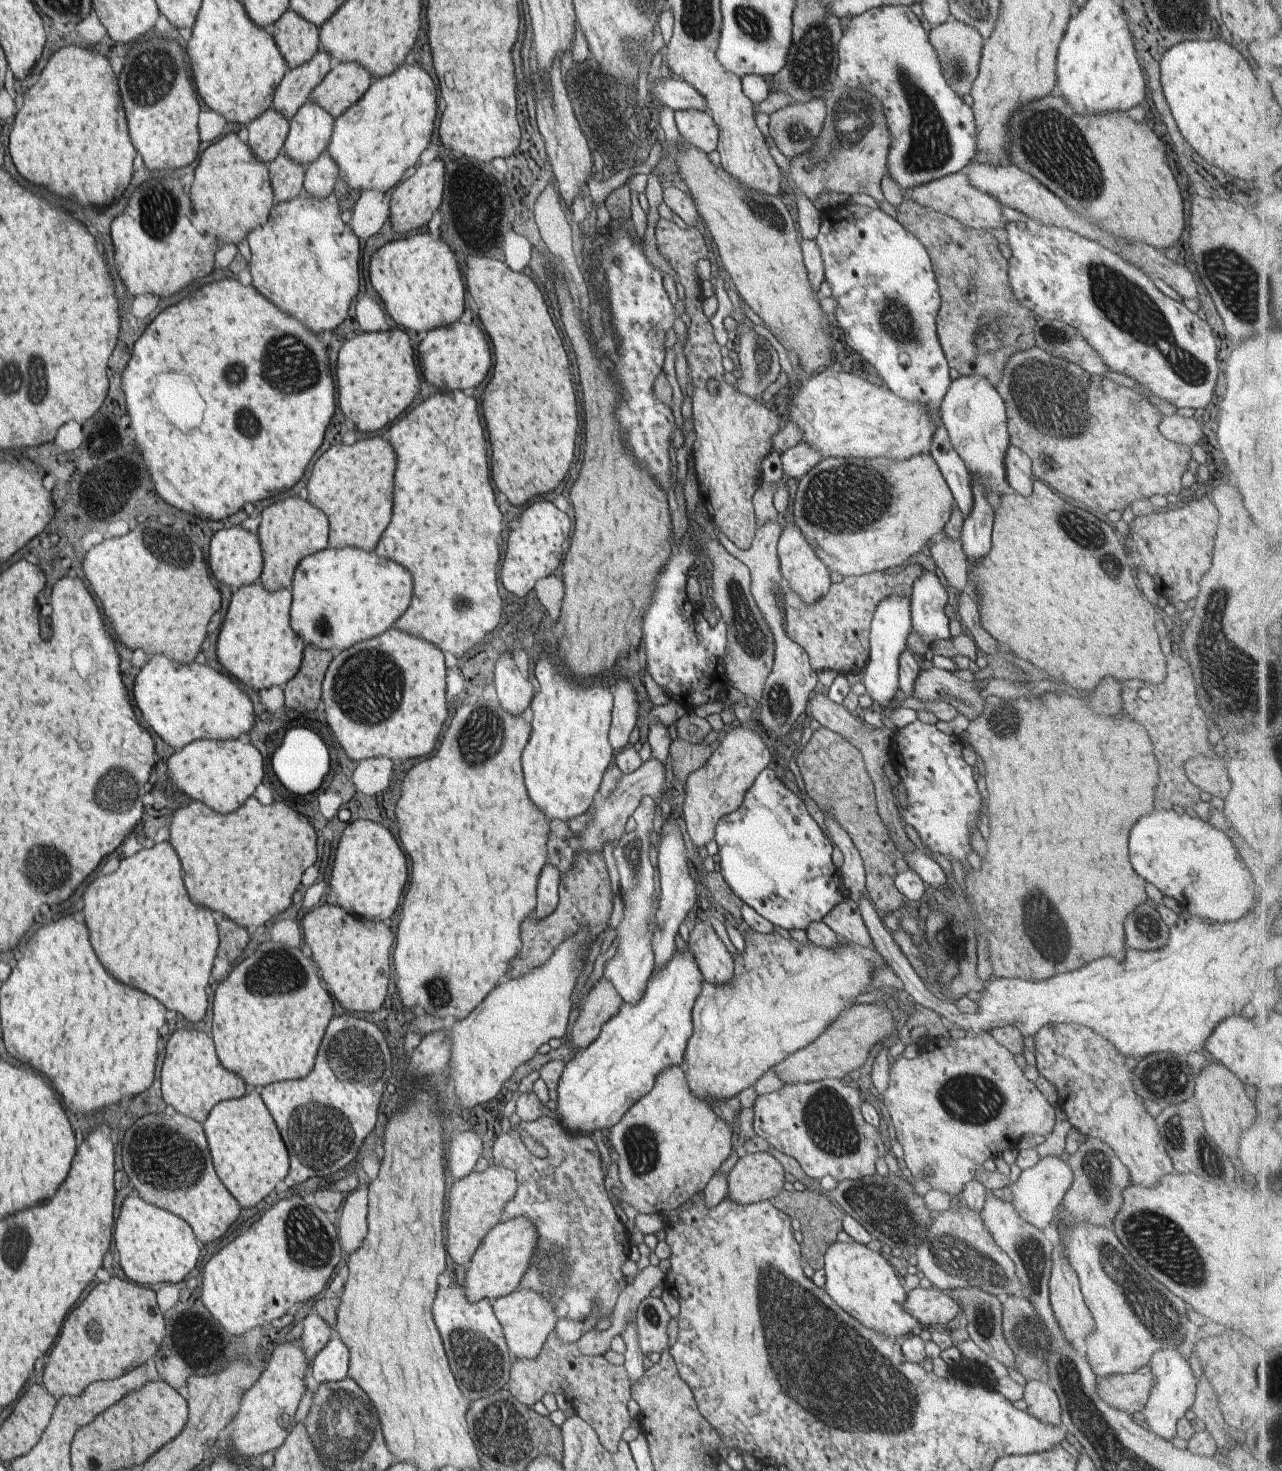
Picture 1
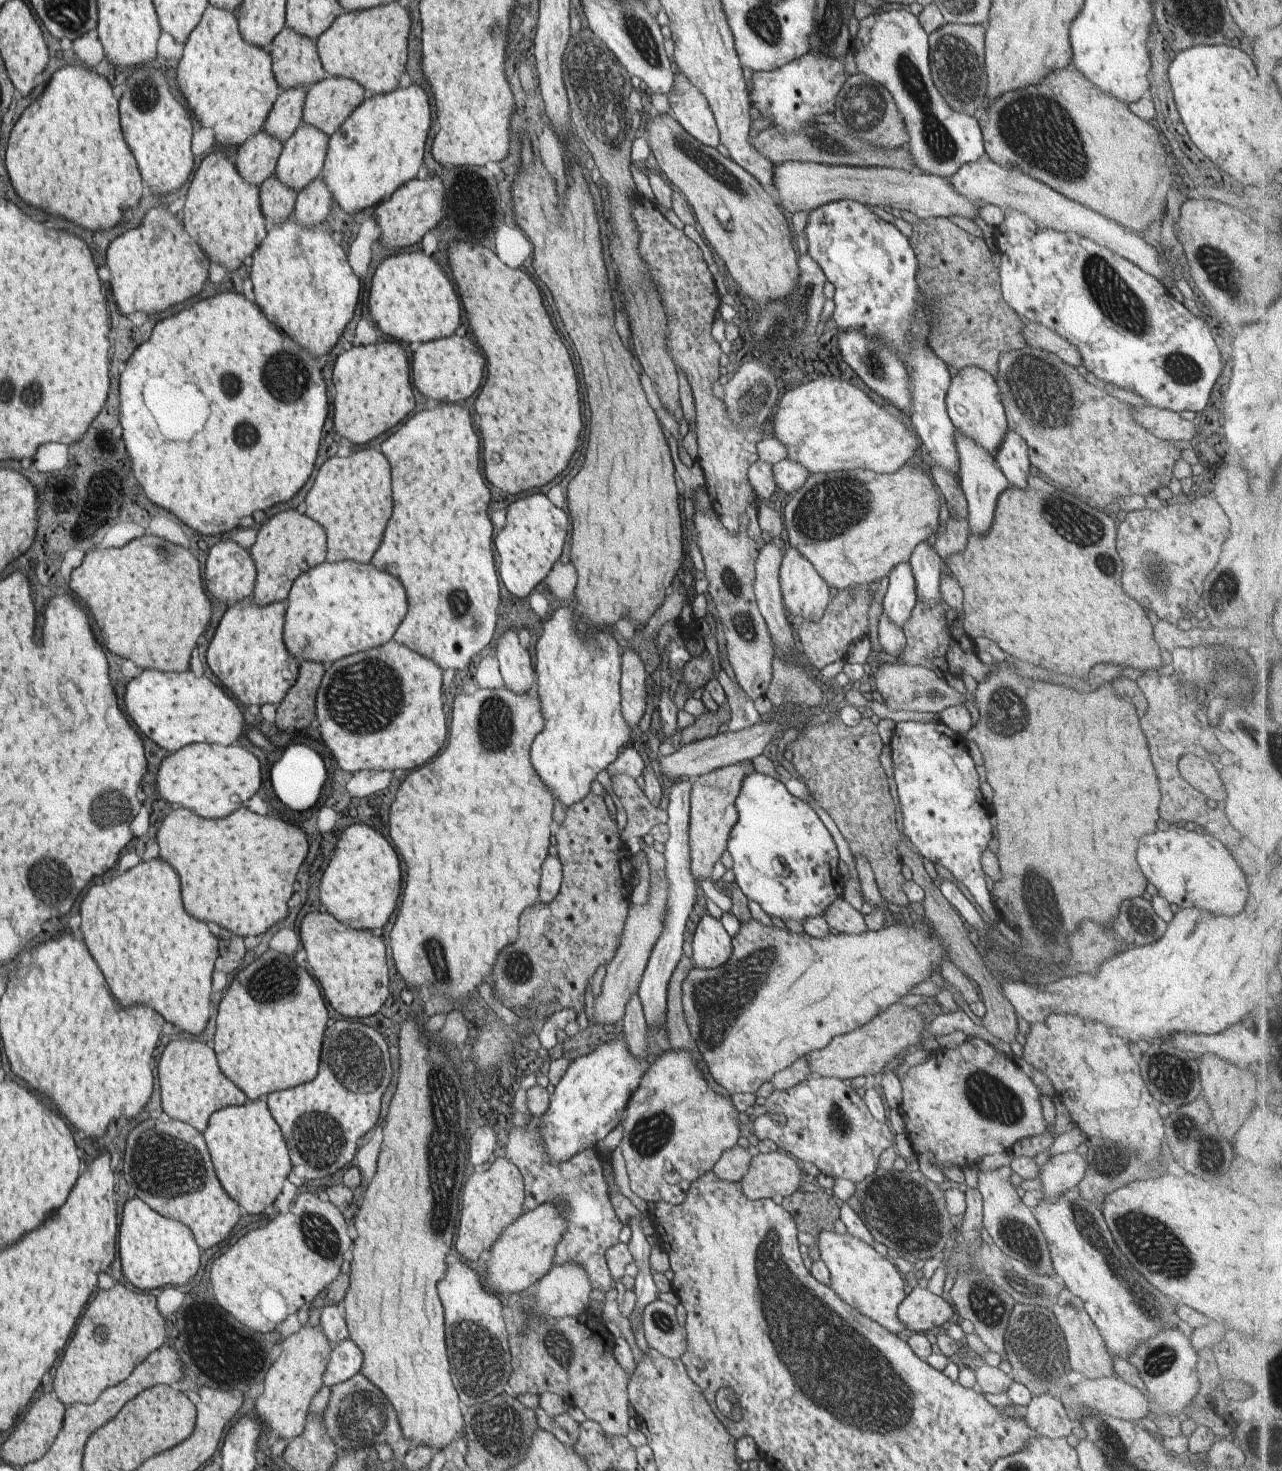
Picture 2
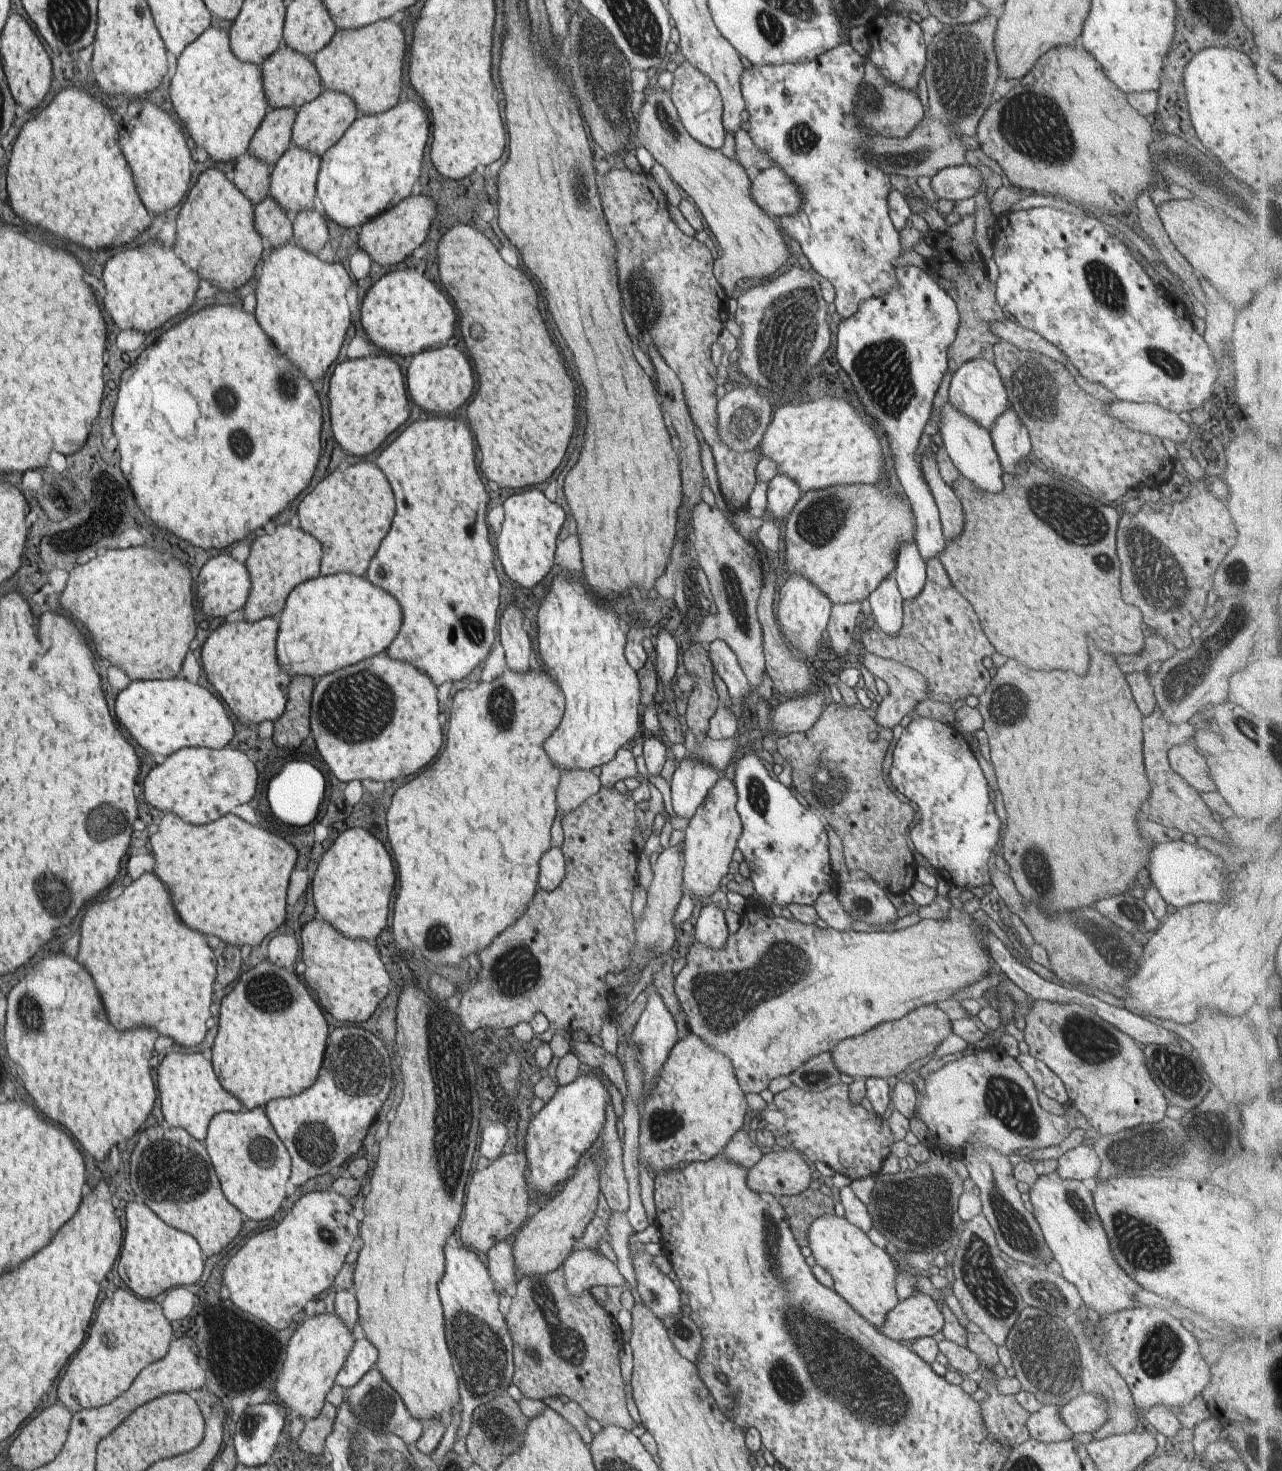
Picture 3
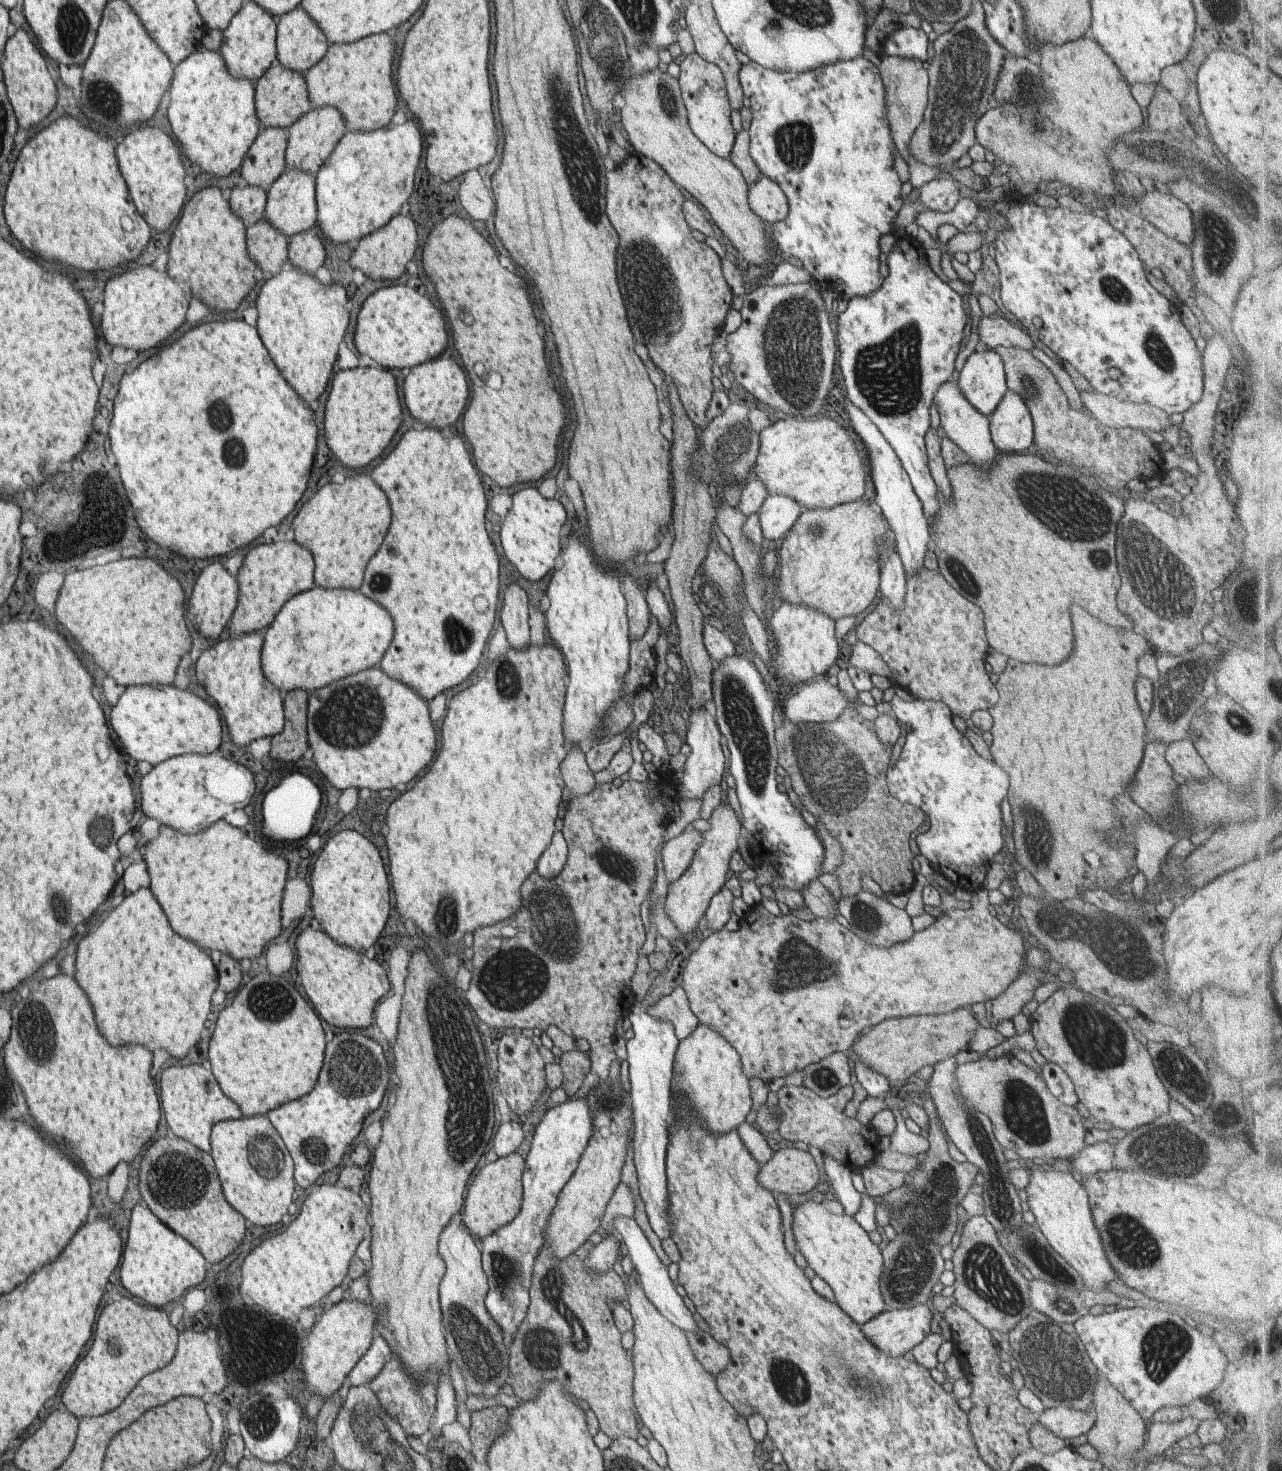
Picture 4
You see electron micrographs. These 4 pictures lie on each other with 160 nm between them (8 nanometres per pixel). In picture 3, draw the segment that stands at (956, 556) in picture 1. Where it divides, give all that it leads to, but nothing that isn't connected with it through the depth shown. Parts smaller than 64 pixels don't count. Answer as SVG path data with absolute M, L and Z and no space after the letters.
M935 451L924 452L921 458L921 467L923 476L934 495L946 541L956 538L963 529L965 514L960 499L940 474Z

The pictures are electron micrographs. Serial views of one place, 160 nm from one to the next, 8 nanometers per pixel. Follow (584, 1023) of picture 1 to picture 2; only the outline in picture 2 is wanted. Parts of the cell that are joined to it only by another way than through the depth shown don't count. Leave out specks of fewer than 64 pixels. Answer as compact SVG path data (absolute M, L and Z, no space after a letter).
M647 846L646 853L649 858L649 868L651 870L648 900L643 905L631 904L628 909L621 943L616 948L617 953L607 964L602 984L602 994L596 997L594 1001L594 1024L614 1024L622 1020L628 1001L639 990L639 984L641 983L643 972L647 967L648 959L663 931L663 922L667 914L667 900L669 897L669 880L665 871L665 856L657 852L653 846Z

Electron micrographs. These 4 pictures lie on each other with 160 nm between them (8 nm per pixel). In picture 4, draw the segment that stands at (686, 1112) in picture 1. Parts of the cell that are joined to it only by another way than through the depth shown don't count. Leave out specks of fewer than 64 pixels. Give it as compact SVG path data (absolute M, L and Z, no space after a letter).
M699 1025L688 1038L679 1042L670 1082L672 1119L682 1102L714 1134L728 1134L738 1129L751 1112L749 1080L742 1072L738 1052L712 1028Z

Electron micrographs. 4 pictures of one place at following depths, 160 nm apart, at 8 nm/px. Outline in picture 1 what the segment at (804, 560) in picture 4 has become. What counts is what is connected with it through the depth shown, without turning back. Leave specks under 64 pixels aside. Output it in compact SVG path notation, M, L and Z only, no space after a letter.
M930 454L903 461L828 457L798 482L792 516L831 573L857 577L908 562L924 545L943 535L954 504L950 487Z

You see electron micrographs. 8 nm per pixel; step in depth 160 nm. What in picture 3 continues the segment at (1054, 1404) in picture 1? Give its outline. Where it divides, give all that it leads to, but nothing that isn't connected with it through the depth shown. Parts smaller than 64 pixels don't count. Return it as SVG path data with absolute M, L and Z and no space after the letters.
M1042 1405L1040 1410L1031 1413L1027 1429L1034 1440L1059 1443L1072 1439L1073 1432L1061 1421L1058 1409L1056 1405Z

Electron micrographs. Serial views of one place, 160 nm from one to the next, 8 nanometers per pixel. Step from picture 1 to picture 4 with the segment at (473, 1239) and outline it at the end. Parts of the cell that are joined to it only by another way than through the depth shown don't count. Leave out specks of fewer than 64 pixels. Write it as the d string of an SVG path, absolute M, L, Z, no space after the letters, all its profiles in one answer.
M518 1153L499 1157L495 1162L482 1166L468 1181L468 1194L463 1204L461 1219L472 1236L481 1238L512 1222L521 1209L523 1199L523 1174L525 1160Z

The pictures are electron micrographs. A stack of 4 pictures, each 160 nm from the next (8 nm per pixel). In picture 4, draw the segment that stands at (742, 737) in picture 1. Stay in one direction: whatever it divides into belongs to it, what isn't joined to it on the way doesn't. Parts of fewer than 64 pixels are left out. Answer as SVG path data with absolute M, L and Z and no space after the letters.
M724 800L708 819L710 828L702 833L702 844L696 848L688 869L668 887L666 914L676 924L681 936L698 932L698 922L706 913L710 900L725 886L732 855L738 850L738 840L744 835L743 826L729 803Z

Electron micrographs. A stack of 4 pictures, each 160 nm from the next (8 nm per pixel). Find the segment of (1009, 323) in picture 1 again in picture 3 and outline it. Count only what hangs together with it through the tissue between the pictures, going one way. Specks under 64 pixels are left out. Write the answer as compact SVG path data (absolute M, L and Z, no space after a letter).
M974 215L962 217L956 225L950 226L949 233L936 234L936 258L928 260L928 273L956 301L960 324L955 341L948 349L948 356L958 366L972 359L995 360L994 347L1002 342L989 329L990 323L1006 319L1008 314L998 304L995 297L996 284L988 281L985 261L974 245Z

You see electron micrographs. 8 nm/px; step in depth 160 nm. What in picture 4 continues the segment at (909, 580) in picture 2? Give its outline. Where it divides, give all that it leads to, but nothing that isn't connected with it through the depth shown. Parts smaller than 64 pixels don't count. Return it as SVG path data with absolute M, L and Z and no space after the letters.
M847 397L844 410L848 414L848 418L850 418L855 433L868 449L870 474L872 474L872 482L874 482L876 487L873 503L890 526L895 540L895 549L898 552L898 556L900 556L904 572L908 577L912 576L912 574L918 574L925 568L924 558L928 548L928 541L931 539L930 523L924 518L922 504L918 496L916 496L916 492L914 492L906 470L902 468L896 452L886 442L886 438L880 434L876 424L870 418L867 418L866 414L863 414L862 410L856 404L852 404Z

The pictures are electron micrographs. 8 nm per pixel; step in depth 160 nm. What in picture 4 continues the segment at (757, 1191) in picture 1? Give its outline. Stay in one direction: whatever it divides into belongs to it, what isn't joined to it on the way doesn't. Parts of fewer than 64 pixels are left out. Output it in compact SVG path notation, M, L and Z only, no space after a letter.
M784 1148L773 1152L772 1158L760 1168L758 1184L776 1196L797 1196L814 1190L819 1184L820 1172L810 1152Z

